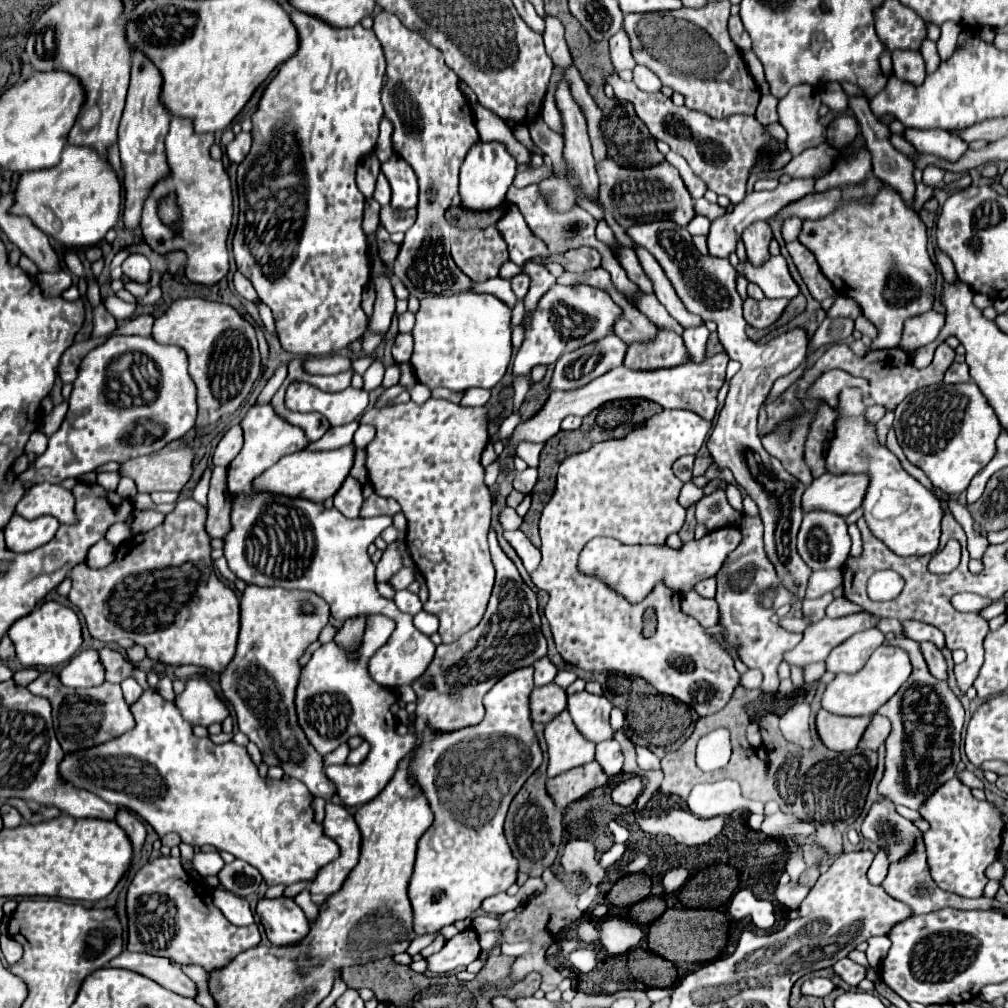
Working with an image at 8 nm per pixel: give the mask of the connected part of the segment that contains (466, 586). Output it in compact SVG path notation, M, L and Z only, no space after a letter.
M430 398L422 406L408 402L402 406L366 410L360 422L376 428L374 440L366 446L366 472L372 488L378 496L394 498L402 506L408 520L406 546L430 590L424 610L440 618L438 634L444 644L450 644L480 624L496 576L488 550L492 500L484 484L484 468L480 464L480 454L490 440L488 408L466 408L448 400Z

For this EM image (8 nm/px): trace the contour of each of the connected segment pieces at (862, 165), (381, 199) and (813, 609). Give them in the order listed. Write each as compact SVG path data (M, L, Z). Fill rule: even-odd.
M862 148L858 152L858 156L854 160L850 160L850 164L848 162L846 164L838 164L838 168L834 168L830 174L822 176L820 180L816 180L814 192L828 192L830 188L858 184L870 172L872 172L872 158L870 158L870 152L866 152L866 148Z
M384 174L378 176L378 182L376 182L376 192L374 192L374 200L380 204L380 206L386 206L390 204L390 184L386 180Z
M824 594L824 596L814 598L814 600L804 598L802 610L804 610L806 616L812 616L812 622L816 622L816 620L822 620L822 618L826 616L824 610L826 610L826 606L828 606L830 602L832 602L832 594Z

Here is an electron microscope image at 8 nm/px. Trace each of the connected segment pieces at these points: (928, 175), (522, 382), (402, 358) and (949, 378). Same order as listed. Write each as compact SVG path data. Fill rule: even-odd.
M928 166L923 170L922 182L929 186L937 186L945 175L944 170L936 166Z
M521 376L514 378L512 382L512 386L514 388L512 412L515 413L520 410L520 407L524 402L527 393L530 390L529 377Z
M398 334L394 338L394 346L392 346L392 356L398 364L408 362L412 356L412 334Z
M954 362L950 366L950 370L946 372L946 378L944 378L944 384L957 384L964 383L970 380L970 374L968 374L968 366L966 364L958 364Z

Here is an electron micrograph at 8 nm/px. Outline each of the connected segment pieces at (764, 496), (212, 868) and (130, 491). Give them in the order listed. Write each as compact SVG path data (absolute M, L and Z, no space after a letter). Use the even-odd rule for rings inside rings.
M668 220L652 222L652 224L636 224L626 232L638 246L646 246L656 256L666 276L670 278L678 298L686 306L686 310L690 314L700 316L704 322L714 320L718 324L718 338L724 350L732 360L738 360L742 364L740 372L730 380L730 392L726 396L726 404L718 414L718 422L706 446L716 466L730 468L738 486L746 488L752 500L758 504L760 516L764 522L766 554L772 560L784 586L802 600L812 570L806 568L806 564L802 564L802 558L796 552L794 540L802 522L800 498L806 488L800 480L796 480L790 472L784 470L780 460L772 458L764 450L756 430L756 420L758 420L758 410L766 402L774 382L790 374L792 370L796 370L806 360L808 334L804 328L794 328L784 334L778 334L766 344L752 342L744 332L746 324L742 316L742 298L736 290L736 270L730 266L726 258L712 258L714 272L704 272L704 268L700 266L704 258L698 254L696 246L692 244L692 236L688 234L688 230ZM704 280L714 282L714 286L702 286Z
M206 850L206 852L196 852L194 856L194 868L202 876L216 876L224 866L224 860L216 850Z
M124 476L122 480L120 480L120 484L118 484L118 490L116 490L120 496L126 496L126 498L134 498L136 496L136 484L134 484L134 480L132 478L128 478L128 476Z

